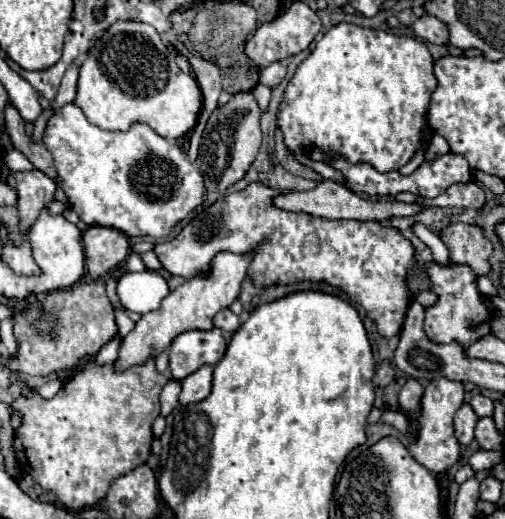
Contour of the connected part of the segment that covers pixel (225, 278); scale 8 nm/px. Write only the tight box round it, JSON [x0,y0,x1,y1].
[116,252,256,368]

